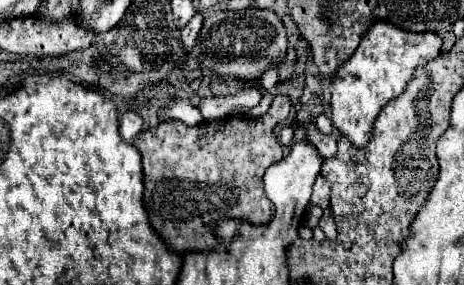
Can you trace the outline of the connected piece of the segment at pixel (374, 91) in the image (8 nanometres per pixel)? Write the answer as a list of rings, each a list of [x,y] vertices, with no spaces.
[[[374,22],[374,26],[362,34],[358,48],[338,72],[332,76],[332,124],[354,146],[364,148],[372,136],[372,124],[388,100],[402,94],[416,66],[432,62],[442,48],[442,38],[434,32],[408,32],[388,22]]]

